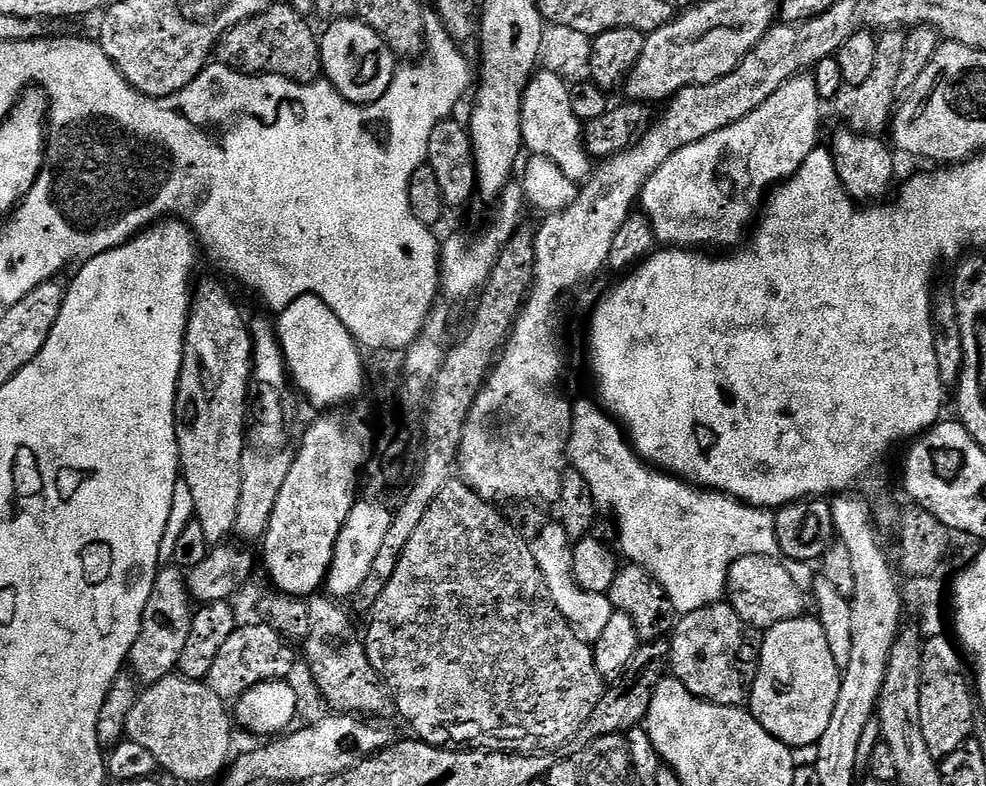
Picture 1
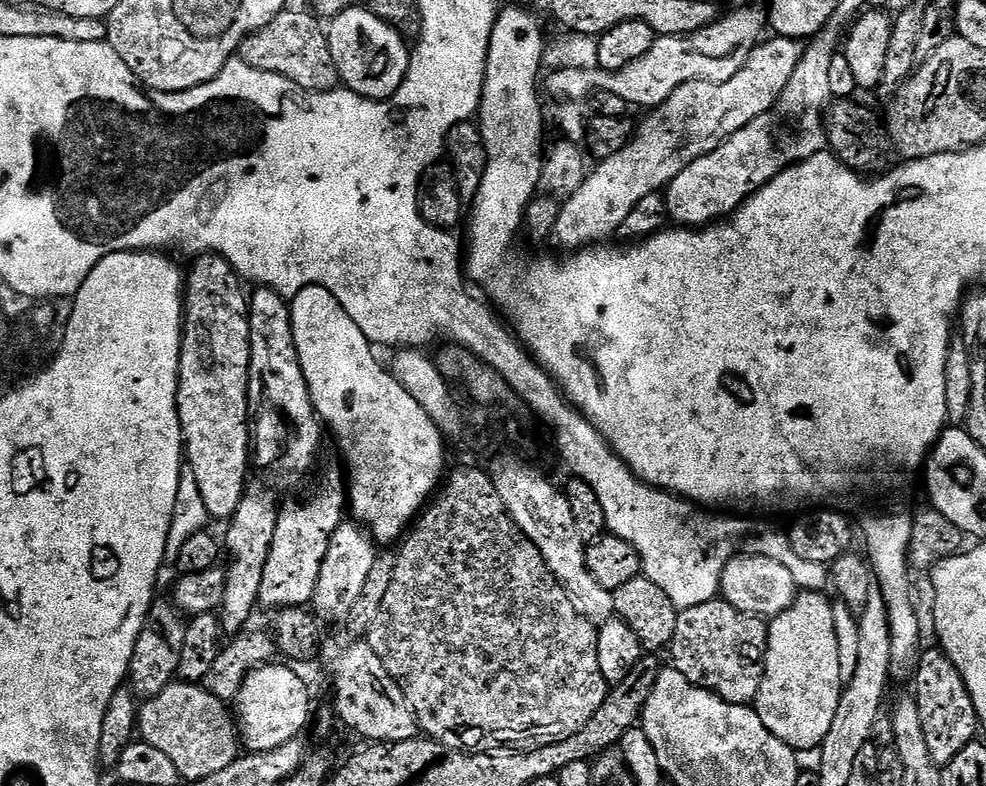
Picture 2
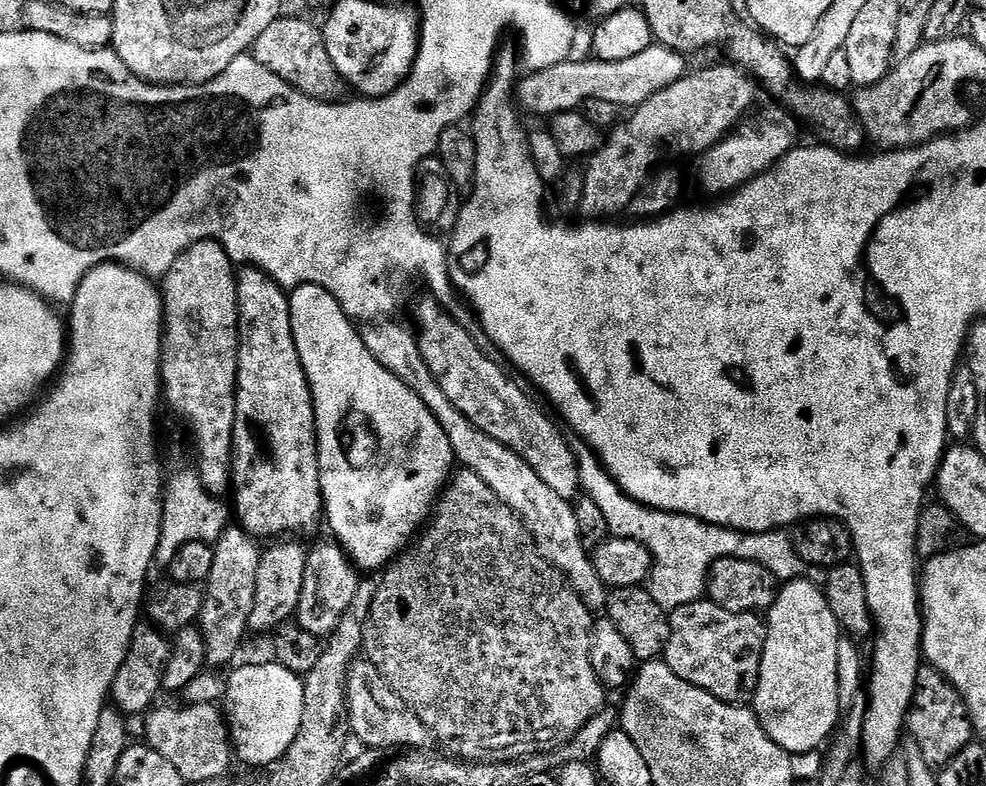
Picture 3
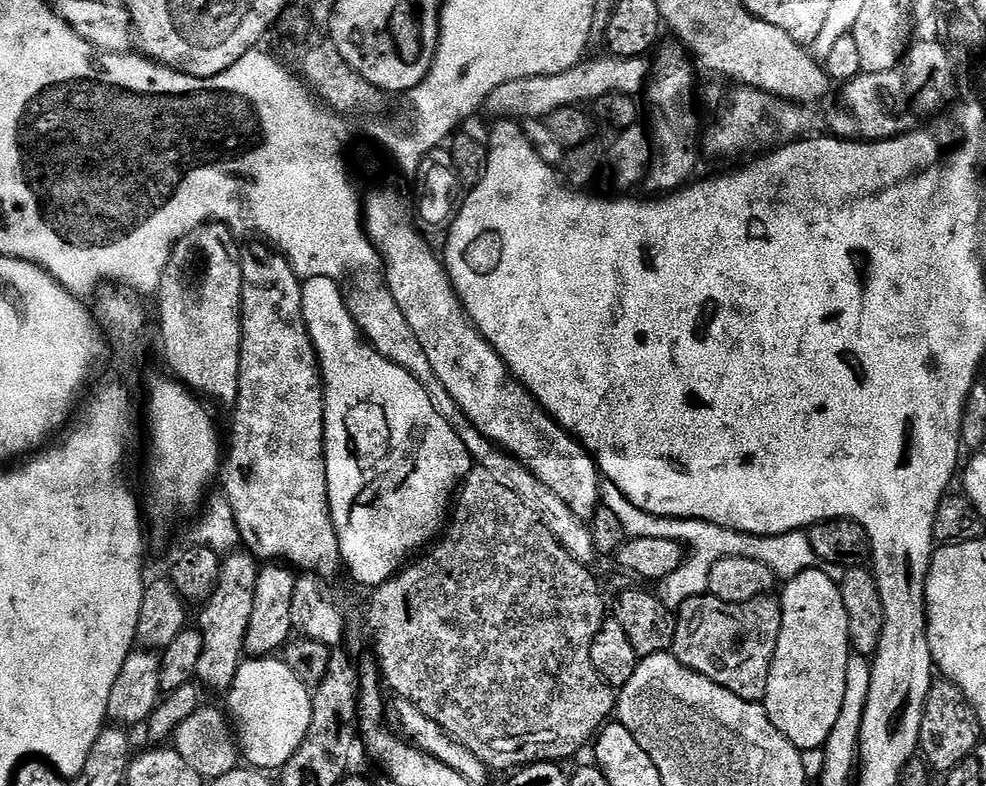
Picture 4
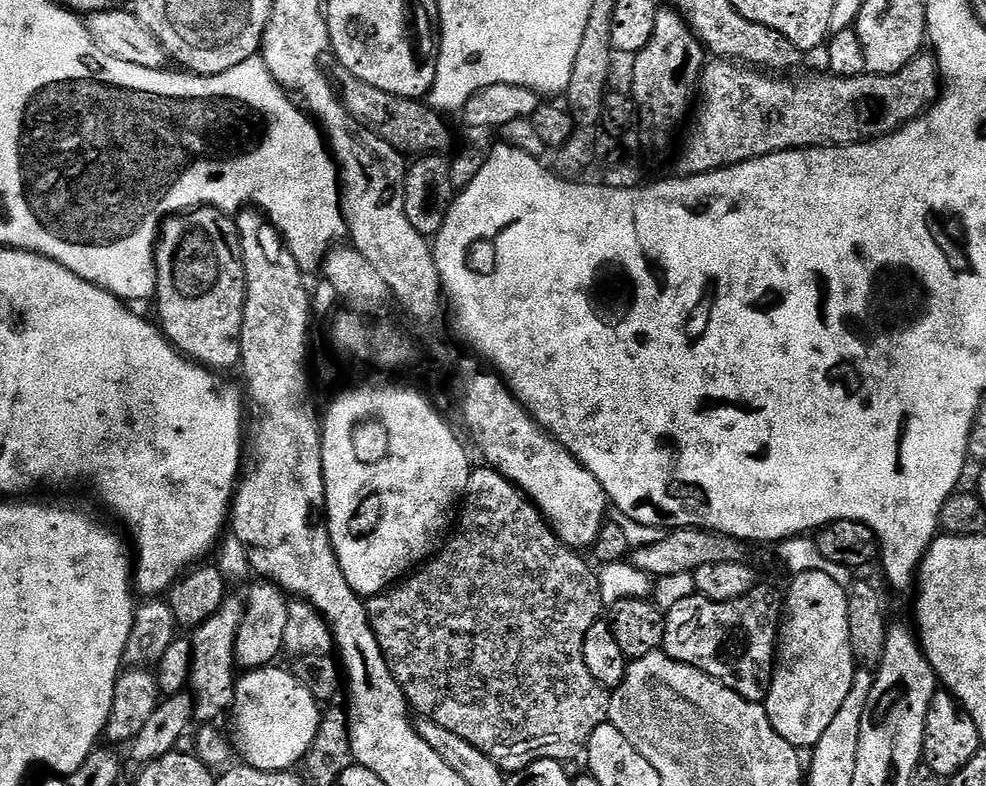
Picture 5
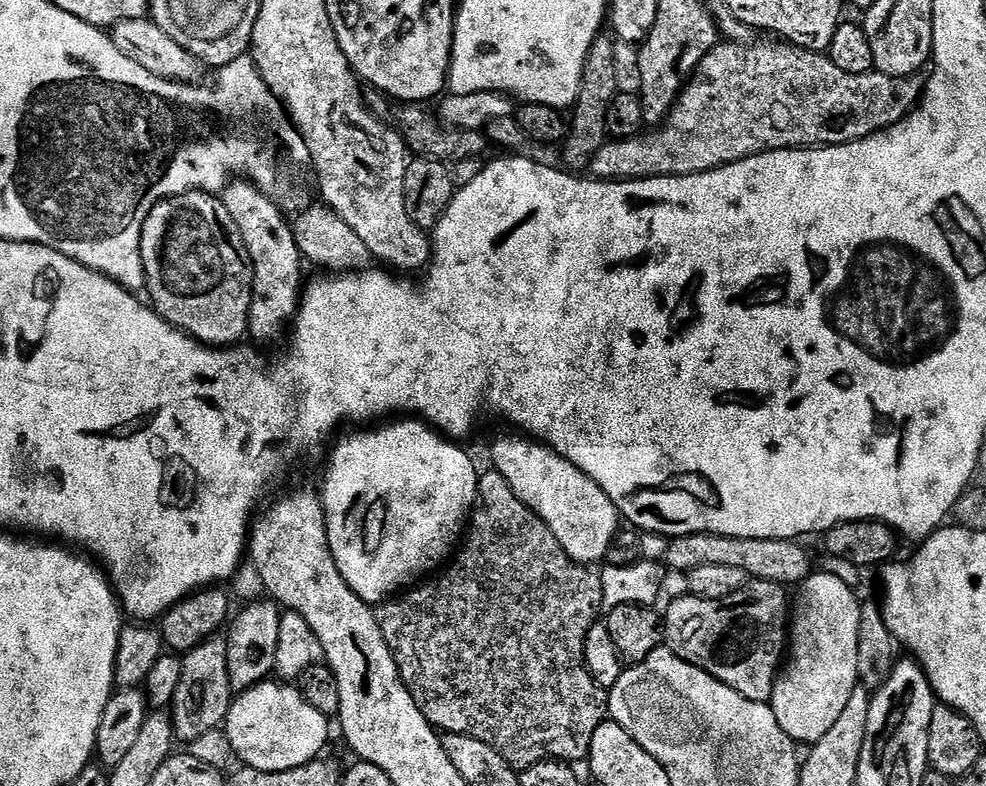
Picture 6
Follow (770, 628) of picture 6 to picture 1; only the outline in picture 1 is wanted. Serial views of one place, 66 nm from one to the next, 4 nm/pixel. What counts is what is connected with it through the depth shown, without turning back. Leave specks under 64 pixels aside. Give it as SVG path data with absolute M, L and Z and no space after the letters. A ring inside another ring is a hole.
M731 603L711 604L702 610L685 612L677 619L670 636L670 672L675 679L690 690L699 700L709 700L712 704L725 704L731 708L749 703L752 683L756 679L756 669L760 667L761 637L757 629L748 625L737 614Z

